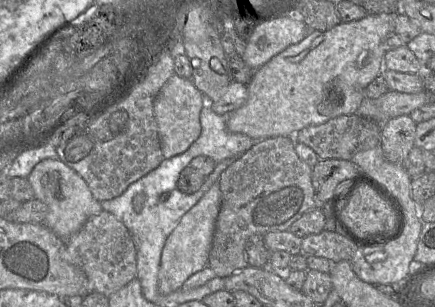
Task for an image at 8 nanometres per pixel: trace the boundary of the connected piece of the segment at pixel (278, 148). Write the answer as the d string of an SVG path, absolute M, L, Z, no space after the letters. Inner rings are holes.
M272 137L257 140L250 150L220 174L218 178L221 191L220 209L207 263L207 266L215 272L216 277L229 277L248 266L244 249L251 236L288 231L291 224L304 212L317 206L311 181L312 167L298 157L294 148L295 144L294 137Z

